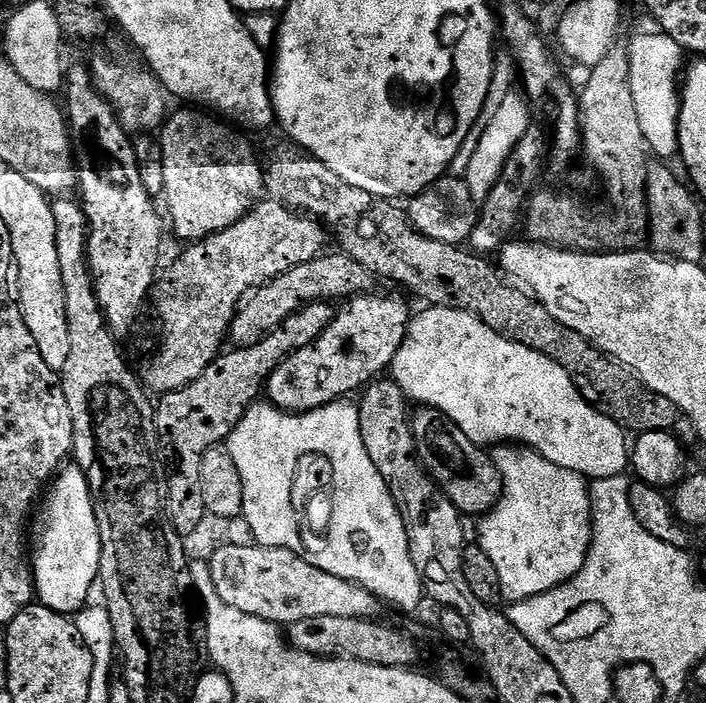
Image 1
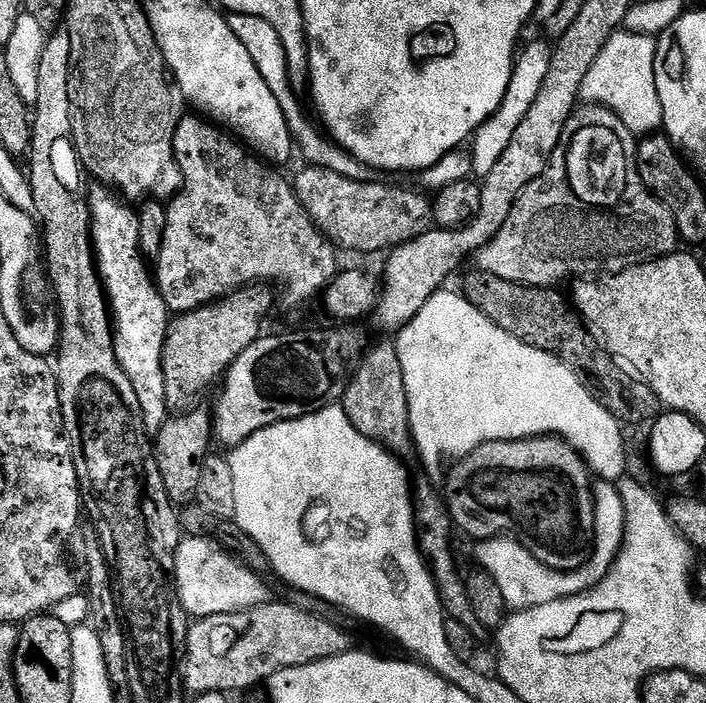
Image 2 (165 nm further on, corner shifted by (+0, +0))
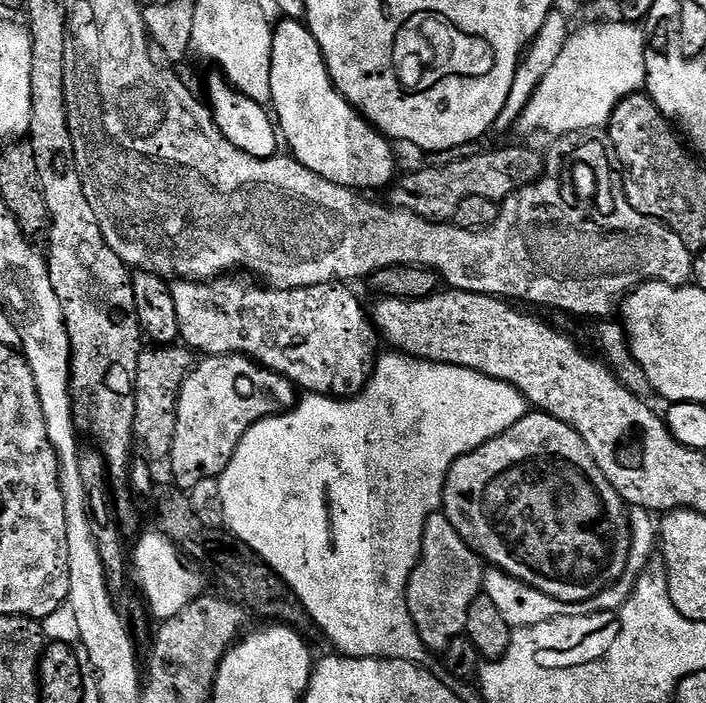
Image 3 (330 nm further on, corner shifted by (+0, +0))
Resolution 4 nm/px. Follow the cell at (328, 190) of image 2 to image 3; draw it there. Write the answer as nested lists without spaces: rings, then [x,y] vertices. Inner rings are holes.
[[[492,148],[489,152],[476,152],[473,156],[452,160],[449,164],[417,167],[408,172],[409,176],[401,175],[387,189],[386,200],[393,208],[405,208],[427,220],[448,222],[466,198],[490,198],[502,202],[519,188],[539,180],[544,174],[544,162],[545,157],[532,148]]]

